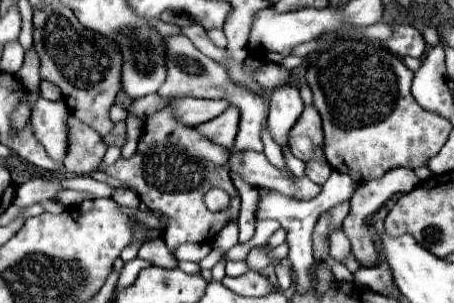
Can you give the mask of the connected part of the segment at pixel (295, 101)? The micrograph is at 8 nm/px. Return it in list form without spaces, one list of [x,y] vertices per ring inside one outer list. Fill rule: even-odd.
[[[284,85],[270,93],[268,129],[272,139],[282,147],[282,151],[288,147],[288,133],[296,125],[302,111],[304,103],[294,85]]]

